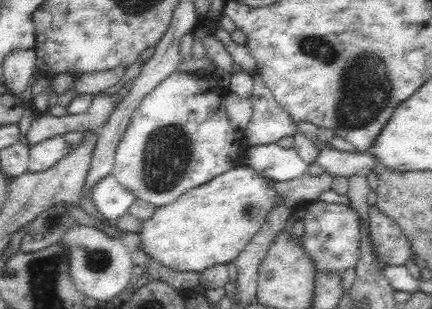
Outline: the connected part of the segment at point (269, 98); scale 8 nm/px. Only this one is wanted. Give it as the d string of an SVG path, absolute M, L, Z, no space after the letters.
M255 72L251 73L254 80L254 88L249 97L252 101L252 118L246 125L244 135L250 147L276 143L283 137L295 137L298 132L296 121L274 100L273 94L261 82L261 76Z

